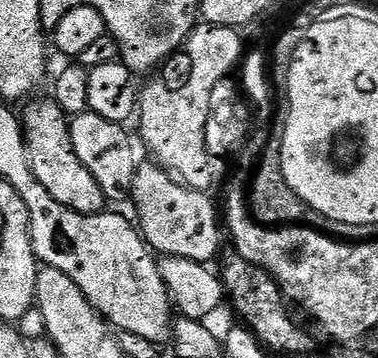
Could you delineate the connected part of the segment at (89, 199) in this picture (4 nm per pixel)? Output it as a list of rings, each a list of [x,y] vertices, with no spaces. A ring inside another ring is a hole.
[[[50,96],[40,101],[31,99],[22,106],[21,120],[23,132],[27,135],[27,150],[31,166],[45,189],[59,203],[78,213],[102,213],[108,204],[106,194],[97,183],[97,179],[89,173],[89,167],[81,163],[71,138],[69,118]]]

